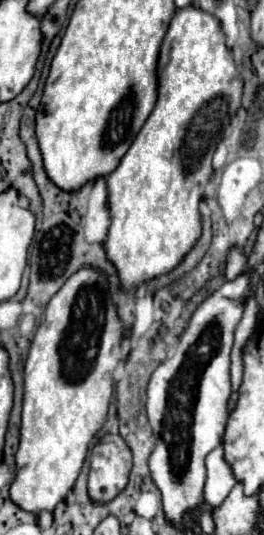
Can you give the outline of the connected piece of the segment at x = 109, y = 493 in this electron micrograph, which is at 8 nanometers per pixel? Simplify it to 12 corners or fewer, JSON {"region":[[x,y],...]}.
{"region":[[120,433],[90,451],[88,493],[114,499],[128,483],[132,451]]}

